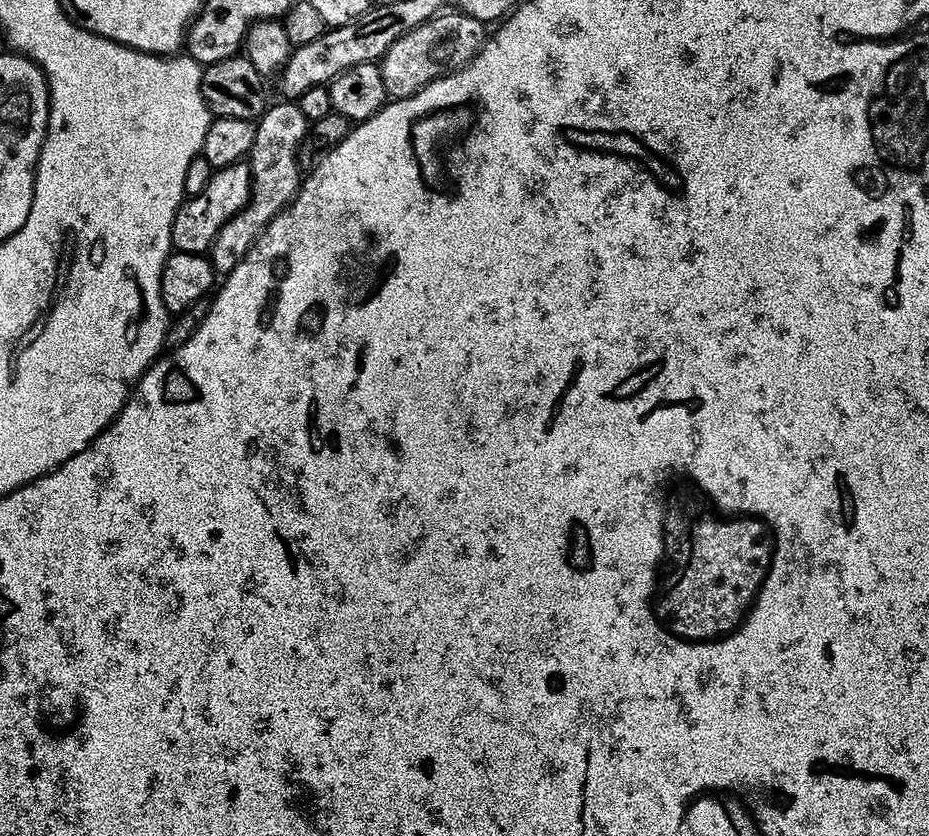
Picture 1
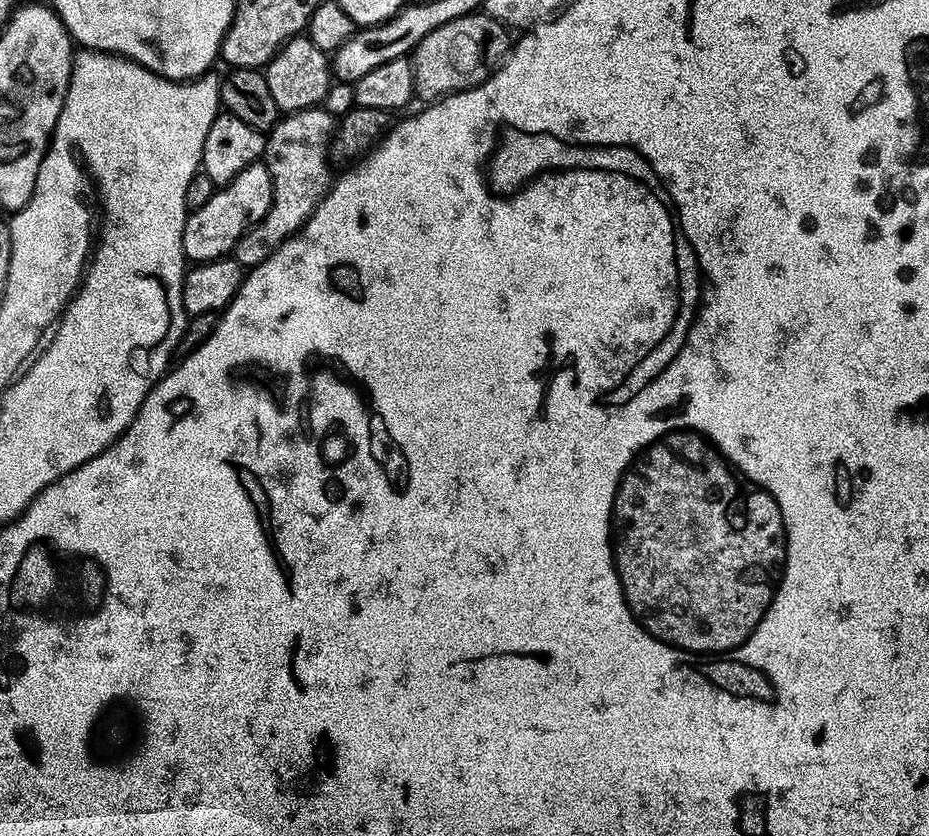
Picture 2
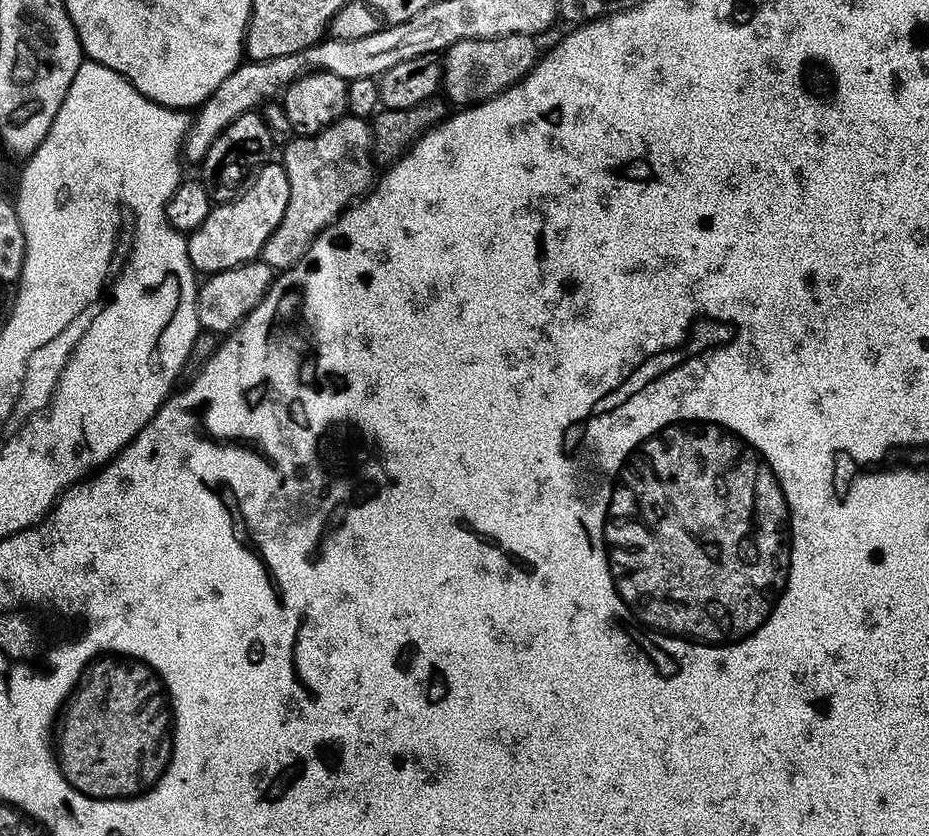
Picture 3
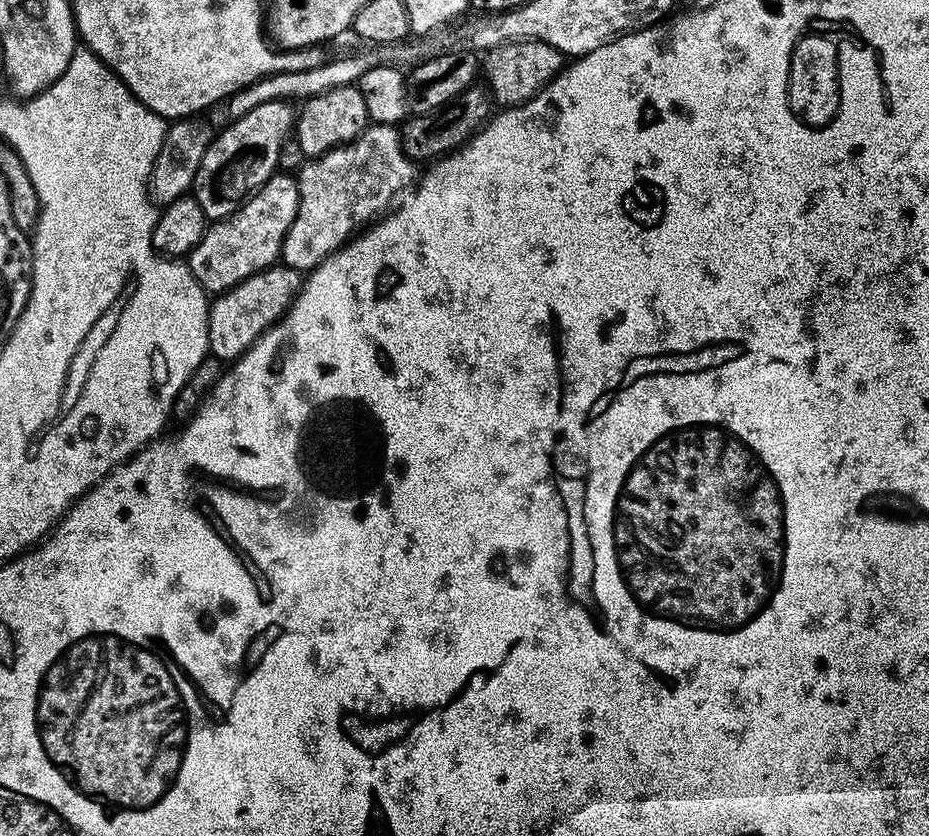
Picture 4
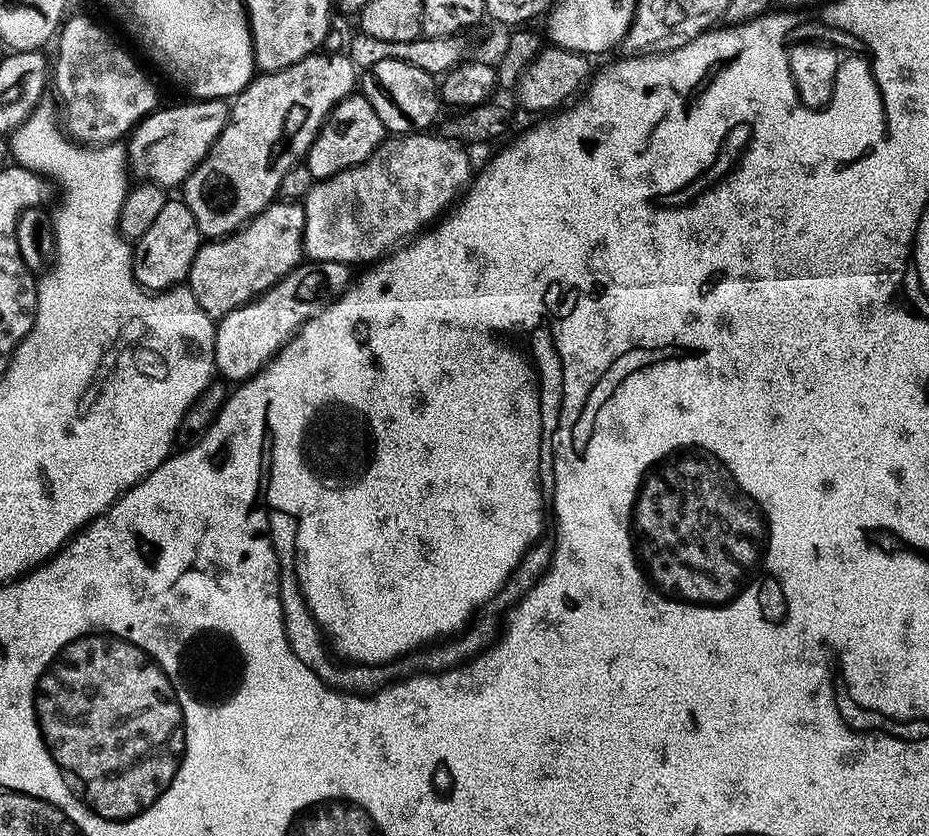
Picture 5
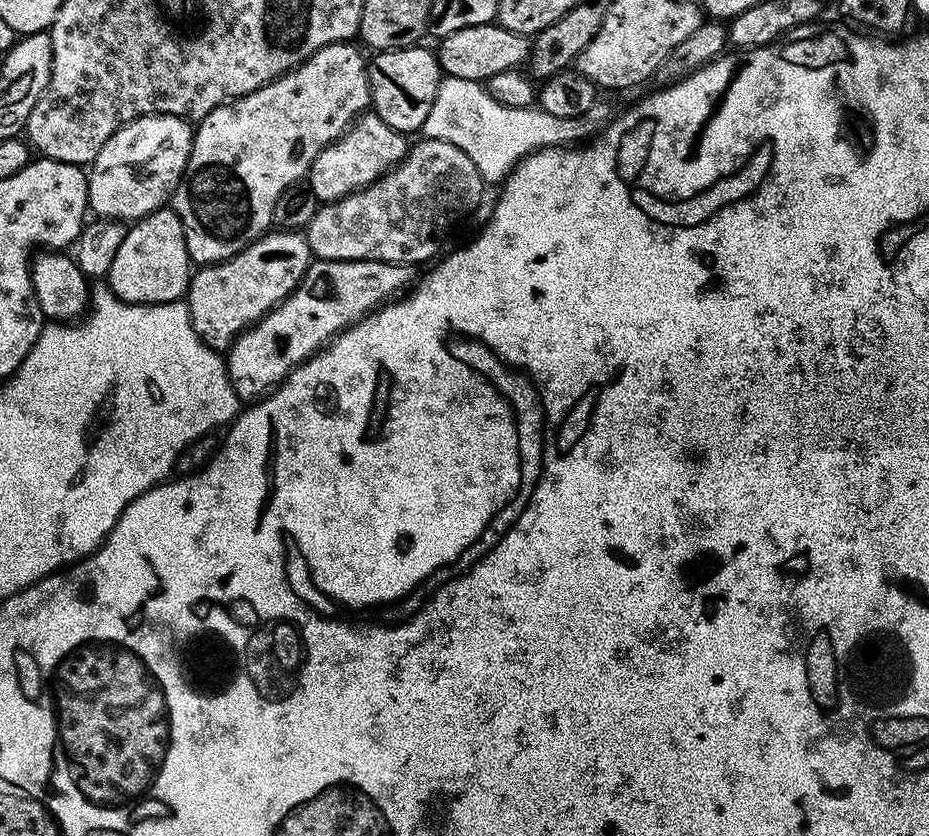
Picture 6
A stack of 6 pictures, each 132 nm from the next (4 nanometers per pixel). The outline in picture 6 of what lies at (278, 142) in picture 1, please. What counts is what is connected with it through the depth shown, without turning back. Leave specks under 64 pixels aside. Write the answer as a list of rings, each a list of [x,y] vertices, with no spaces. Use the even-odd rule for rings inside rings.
[[[420,138],[409,147],[401,164],[368,188],[341,200],[321,203],[306,227],[308,245],[318,260],[381,260],[387,264],[427,265],[437,255],[435,252],[448,232],[454,231],[483,202],[484,188],[483,174],[464,150],[450,142]]]

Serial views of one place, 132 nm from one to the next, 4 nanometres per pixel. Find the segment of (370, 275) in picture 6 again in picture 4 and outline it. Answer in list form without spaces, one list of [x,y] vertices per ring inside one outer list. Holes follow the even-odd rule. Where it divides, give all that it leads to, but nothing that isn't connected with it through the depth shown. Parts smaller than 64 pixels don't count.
[[[277,262],[258,274],[250,274],[238,286],[219,293],[208,306],[208,350],[223,362],[235,362],[268,328],[280,323],[280,317],[300,293],[302,273]]]

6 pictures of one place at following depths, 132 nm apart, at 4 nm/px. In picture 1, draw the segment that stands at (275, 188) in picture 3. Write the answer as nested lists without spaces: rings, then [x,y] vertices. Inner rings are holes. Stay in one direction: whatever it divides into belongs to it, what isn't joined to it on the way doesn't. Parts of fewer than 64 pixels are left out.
[[[241,162],[215,169],[210,182],[206,182],[206,190],[202,190],[202,194],[185,198],[178,206],[172,227],[173,249],[186,254],[207,253],[214,238],[218,238],[218,230],[222,230],[222,226],[226,226],[226,222],[230,222],[230,218],[234,218],[234,214],[246,206],[251,189],[252,175],[248,163]]]

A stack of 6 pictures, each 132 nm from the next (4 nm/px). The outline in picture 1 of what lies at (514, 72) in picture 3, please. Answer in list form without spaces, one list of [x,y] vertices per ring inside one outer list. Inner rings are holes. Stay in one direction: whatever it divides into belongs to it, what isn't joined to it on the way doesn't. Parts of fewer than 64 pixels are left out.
[[[445,10],[422,22],[422,26],[406,30],[406,34],[402,34],[398,42],[392,43],[390,50],[386,50],[386,54],[378,61],[382,82],[386,85],[389,97],[393,100],[410,98],[438,77],[447,76],[449,72],[469,64],[484,44],[484,28],[485,21],[470,18],[470,14],[459,10]]]

